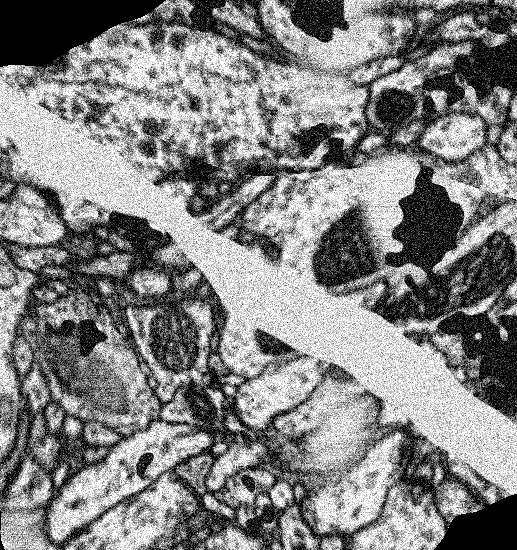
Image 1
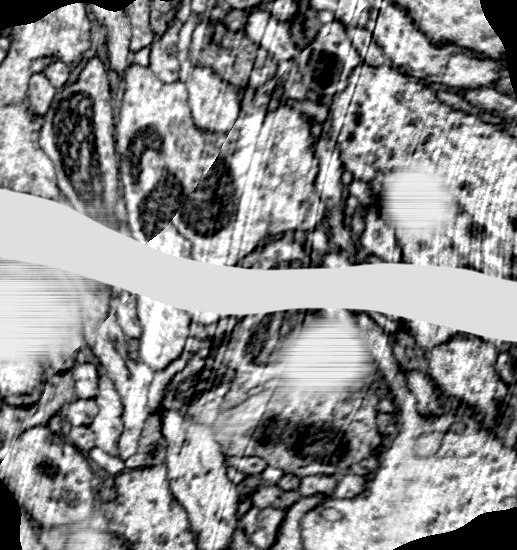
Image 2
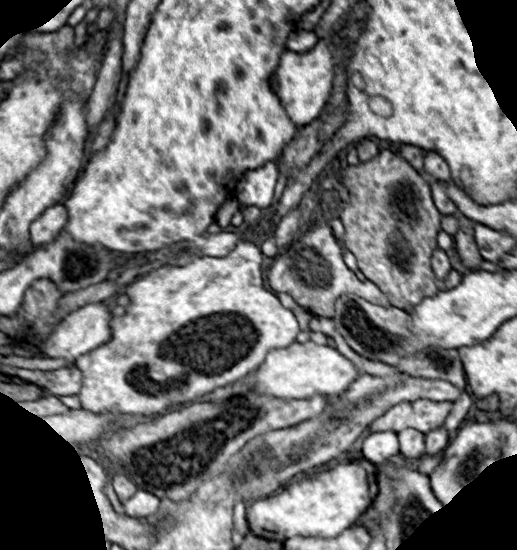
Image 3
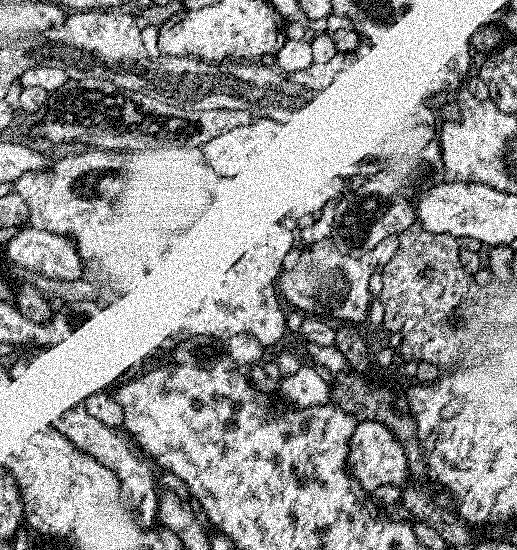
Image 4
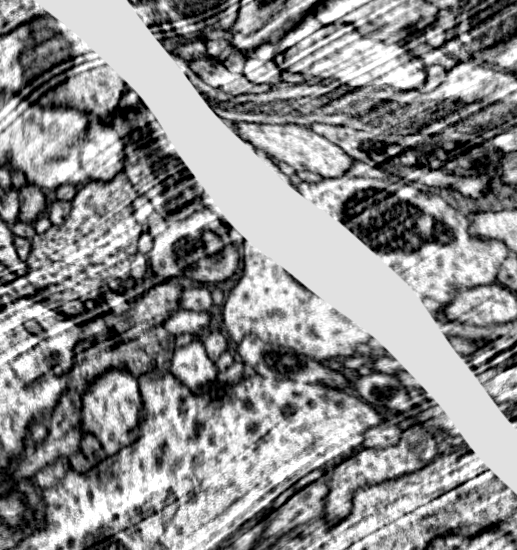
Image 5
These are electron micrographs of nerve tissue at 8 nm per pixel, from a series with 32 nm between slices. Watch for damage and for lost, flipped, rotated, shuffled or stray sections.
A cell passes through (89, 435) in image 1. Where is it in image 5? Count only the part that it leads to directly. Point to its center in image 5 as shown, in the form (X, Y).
(60, 211)

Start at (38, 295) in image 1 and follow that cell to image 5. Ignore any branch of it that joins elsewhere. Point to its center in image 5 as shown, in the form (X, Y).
(72, 308)

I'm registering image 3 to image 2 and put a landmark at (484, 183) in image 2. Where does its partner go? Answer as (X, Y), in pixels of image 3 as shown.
(190, 62)

